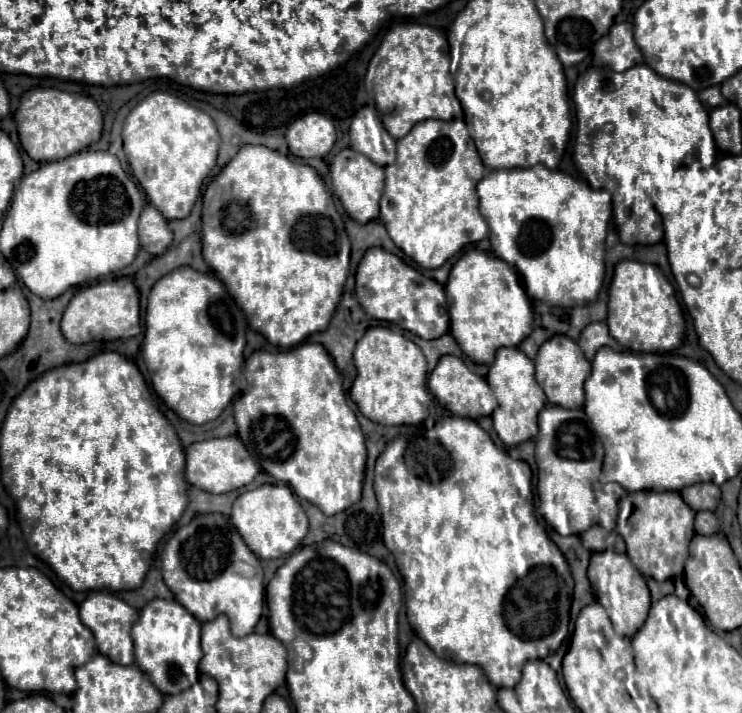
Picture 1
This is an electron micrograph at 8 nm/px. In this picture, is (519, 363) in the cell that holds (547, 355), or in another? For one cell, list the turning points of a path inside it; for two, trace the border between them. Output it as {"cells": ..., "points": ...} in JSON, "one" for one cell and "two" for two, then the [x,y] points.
{"cells":"two","points":[[533,359],[535,364],[535,377],[538,381],[538,384],[542,387],[544,394],[546,395],[547,403]]}

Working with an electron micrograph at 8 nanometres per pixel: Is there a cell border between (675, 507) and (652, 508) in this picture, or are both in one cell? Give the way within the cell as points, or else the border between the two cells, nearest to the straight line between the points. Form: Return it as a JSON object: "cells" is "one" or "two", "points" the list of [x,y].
{"cells":"one","points":[[664,505]]}

